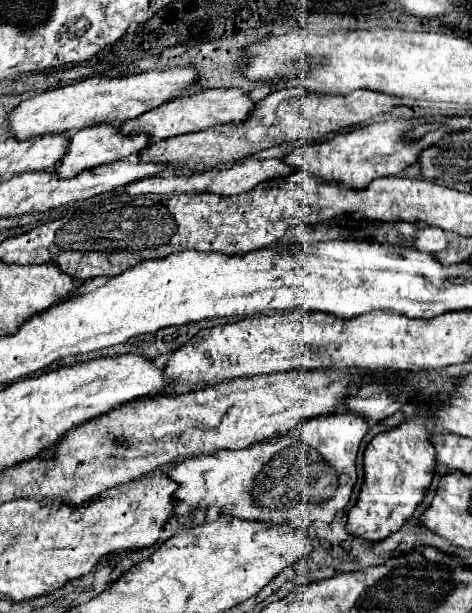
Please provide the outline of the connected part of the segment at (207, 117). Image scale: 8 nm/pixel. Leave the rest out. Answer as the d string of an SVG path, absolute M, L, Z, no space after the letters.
M204 89L190 97L180 97L180 99L168 101L166 105L160 105L160 109L152 109L150 113L144 113L142 117L132 119L132 133L138 133L138 131L146 133L148 137L152 137L152 141L158 143L168 137L204 131L214 125L242 123L248 119L248 115L254 107L256 107L256 103L242 89Z

